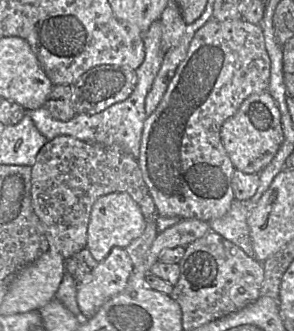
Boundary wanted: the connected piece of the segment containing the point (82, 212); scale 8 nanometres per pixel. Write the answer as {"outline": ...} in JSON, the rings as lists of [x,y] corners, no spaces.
{"outline":[[[61,135],[49,140],[37,154],[36,162],[32,166],[31,187],[32,208],[44,228],[49,251],[59,252],[68,260],[83,250],[86,246],[92,205],[100,196],[113,192],[128,193],[137,203],[148,194],[137,158],[121,147],[106,147],[71,136]]]}

